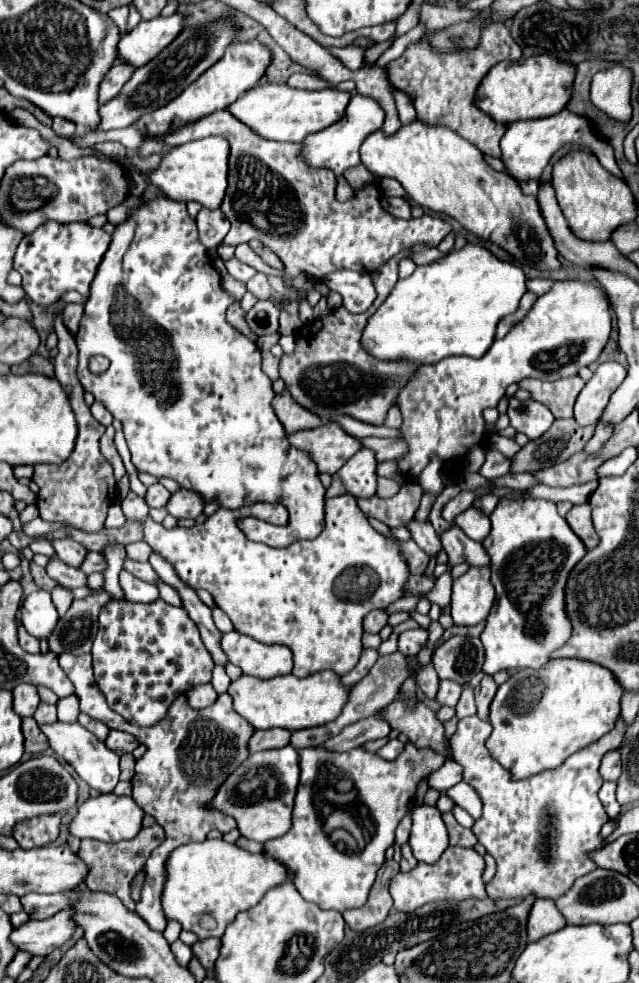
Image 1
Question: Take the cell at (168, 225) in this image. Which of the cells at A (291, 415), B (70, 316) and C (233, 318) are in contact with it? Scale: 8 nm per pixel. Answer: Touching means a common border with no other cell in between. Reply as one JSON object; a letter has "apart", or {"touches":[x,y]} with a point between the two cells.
{"A":{"touches":[277,415]},"B":{"touches":[81,318]},"C":{"touches":[235,327]}}

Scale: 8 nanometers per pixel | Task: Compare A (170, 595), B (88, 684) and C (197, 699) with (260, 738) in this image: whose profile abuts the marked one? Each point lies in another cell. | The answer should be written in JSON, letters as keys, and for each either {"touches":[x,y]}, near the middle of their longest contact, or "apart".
{"A":"apart","B":{"touches":[249,741]},"C":"apart"}

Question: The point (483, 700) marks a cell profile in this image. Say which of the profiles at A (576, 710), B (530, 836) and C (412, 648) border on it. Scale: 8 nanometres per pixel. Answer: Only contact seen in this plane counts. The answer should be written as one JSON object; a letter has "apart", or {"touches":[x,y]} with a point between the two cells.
{"A":{"touches":[491,703]},"B":{"touches":[481,719]},"C":"apart"}

